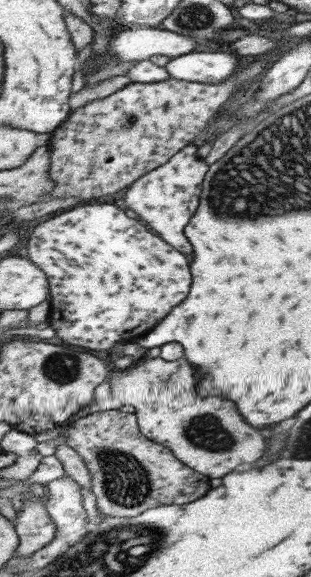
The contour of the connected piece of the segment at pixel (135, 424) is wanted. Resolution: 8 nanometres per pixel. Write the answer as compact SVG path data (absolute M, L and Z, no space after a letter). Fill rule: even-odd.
M113 411L95 413L81 417L75 421L66 434L66 444L74 448L84 459L93 475L92 492L97 497L99 511L109 517L136 517L154 507L164 505L185 505L203 498L211 488L187 488L197 486L199 482L205 484L205 475L198 474L193 467L187 466L168 447L151 438L147 438L140 431L139 419L135 414Z

